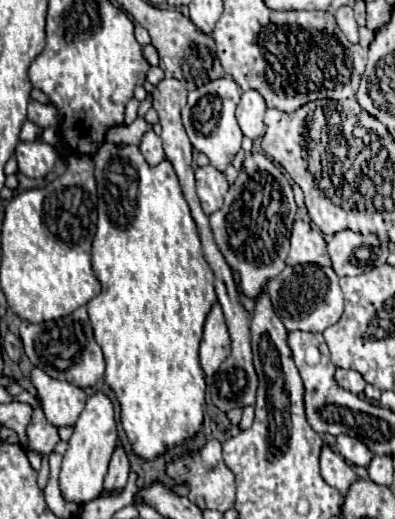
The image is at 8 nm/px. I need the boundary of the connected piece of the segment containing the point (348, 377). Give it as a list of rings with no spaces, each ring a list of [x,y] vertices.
[[[338,368],[336,370],[336,378],[338,378],[338,384],[354,394],[362,394],[364,388],[366,388],[366,380],[362,378],[362,374],[358,370],[342,370]]]

